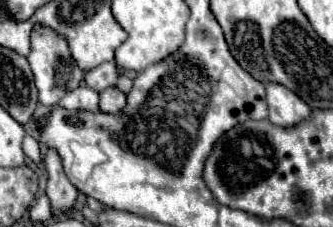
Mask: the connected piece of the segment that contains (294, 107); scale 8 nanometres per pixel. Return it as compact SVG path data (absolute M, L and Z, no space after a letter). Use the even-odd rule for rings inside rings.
M267 82L267 106L269 106L269 120L277 126L295 126L297 122L305 120L311 116L311 108L297 98L289 88Z

